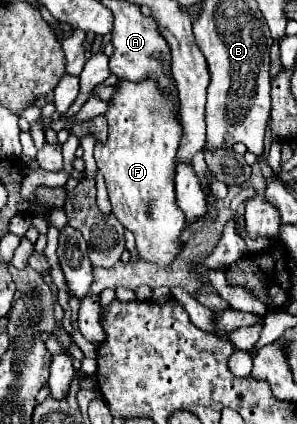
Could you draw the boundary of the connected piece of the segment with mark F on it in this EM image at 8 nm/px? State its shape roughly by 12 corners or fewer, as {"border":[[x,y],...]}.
{"border":[[153,78],[121,82],[95,146],[139,258],[185,246],[175,200],[183,130]]}

